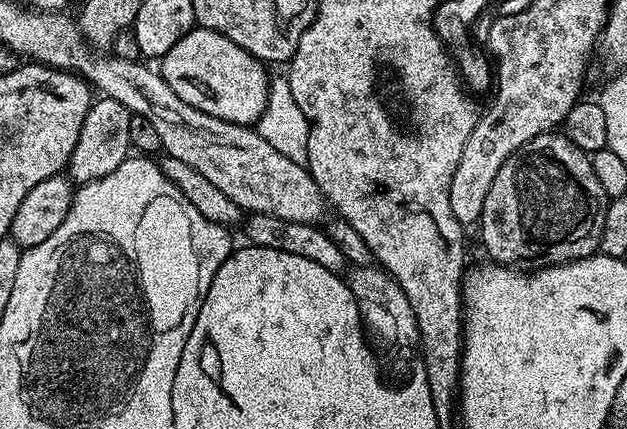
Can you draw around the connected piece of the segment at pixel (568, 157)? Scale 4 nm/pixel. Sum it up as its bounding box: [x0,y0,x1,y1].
[478,132,609,268]

